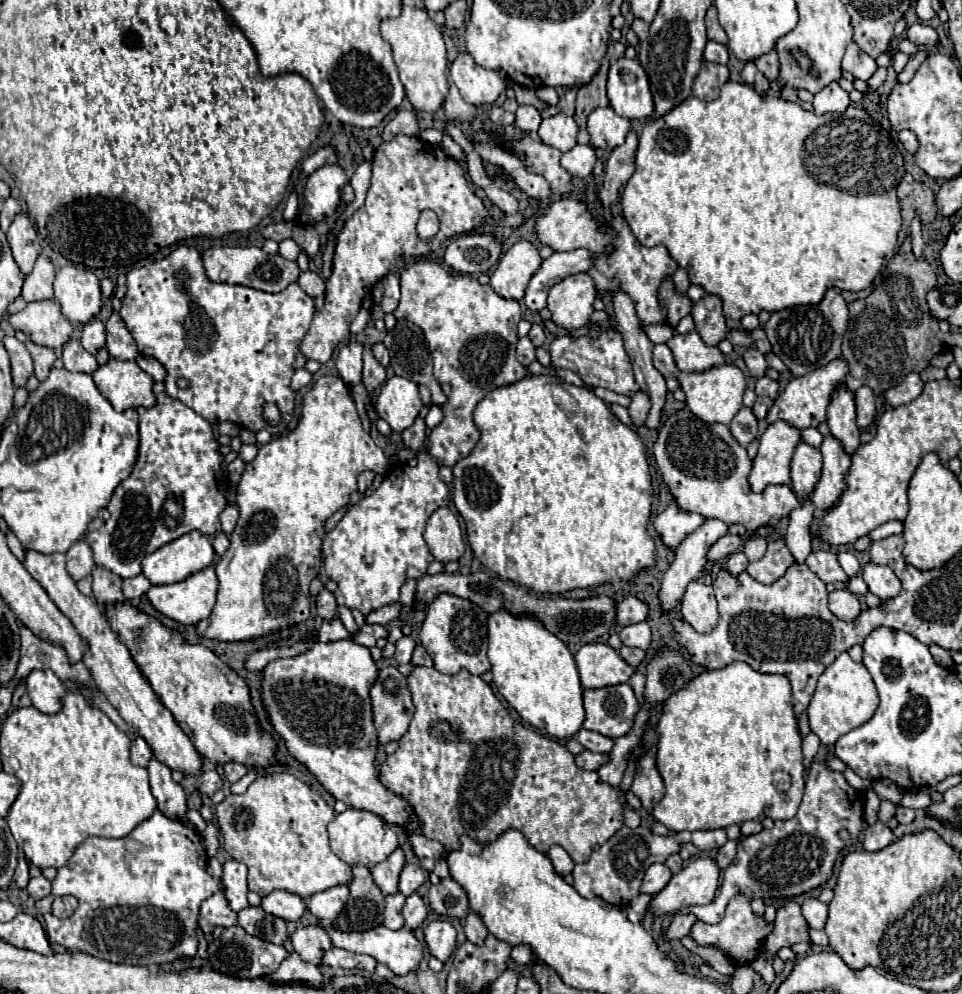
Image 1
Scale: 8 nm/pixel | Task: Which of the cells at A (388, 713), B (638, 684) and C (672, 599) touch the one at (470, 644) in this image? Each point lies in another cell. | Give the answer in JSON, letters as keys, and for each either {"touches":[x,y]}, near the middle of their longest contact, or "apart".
{"A":"apart","B":"apart","C":"apart"}

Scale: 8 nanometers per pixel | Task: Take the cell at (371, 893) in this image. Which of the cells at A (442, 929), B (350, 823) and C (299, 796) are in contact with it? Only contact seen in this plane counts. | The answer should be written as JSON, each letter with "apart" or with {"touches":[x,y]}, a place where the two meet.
{"A":"apart","B":{"touches":[362,865]},"C":{"touches":[352,875]}}

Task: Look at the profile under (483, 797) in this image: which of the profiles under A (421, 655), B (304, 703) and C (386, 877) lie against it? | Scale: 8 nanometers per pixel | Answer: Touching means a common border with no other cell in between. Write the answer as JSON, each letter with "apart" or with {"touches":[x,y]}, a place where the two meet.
{"A":{"touches":[424,666]},"B":{"touches":[400,795]},"C":"apart"}

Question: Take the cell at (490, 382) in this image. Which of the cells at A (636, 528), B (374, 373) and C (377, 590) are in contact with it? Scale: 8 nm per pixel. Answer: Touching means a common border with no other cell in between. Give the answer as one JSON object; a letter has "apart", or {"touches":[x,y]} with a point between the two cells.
{"A":{"touches":[473,417]},"B":"apart","C":{"touches":[432,457]}}

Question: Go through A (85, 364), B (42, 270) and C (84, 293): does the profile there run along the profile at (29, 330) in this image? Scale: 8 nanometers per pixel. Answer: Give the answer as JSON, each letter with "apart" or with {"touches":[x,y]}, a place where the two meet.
{"A":{"touches":[65,343]},"B":{"touches":[40,300]},"C":{"touches":[62,313]}}

